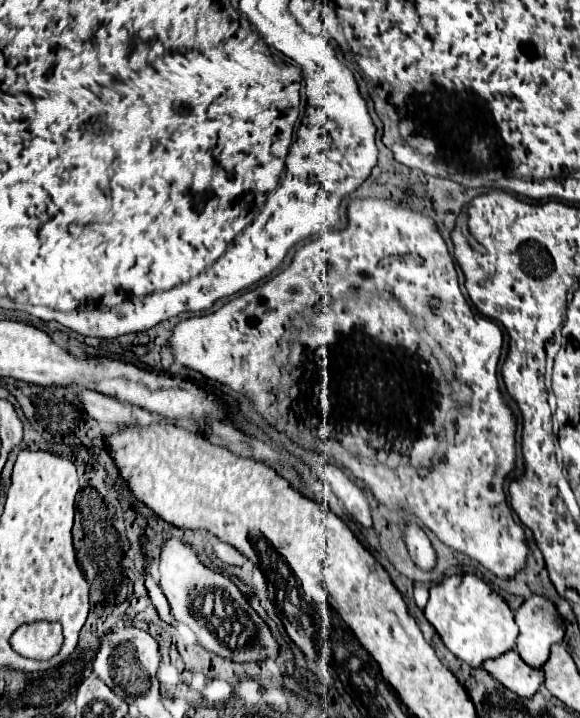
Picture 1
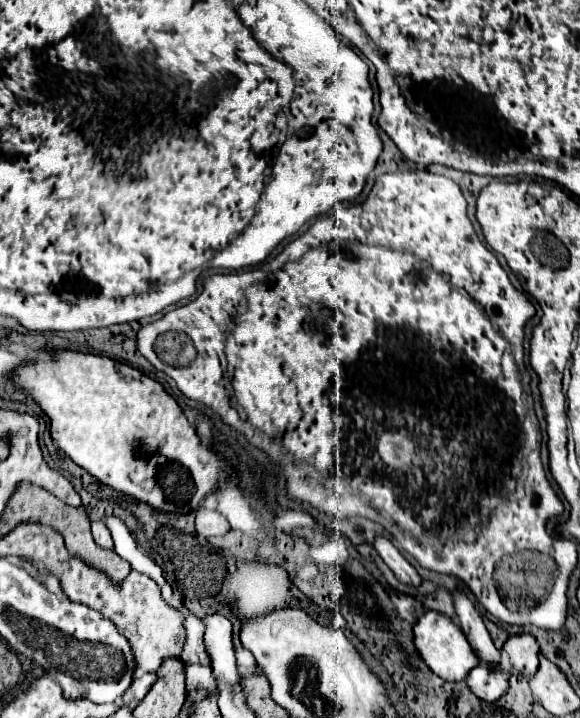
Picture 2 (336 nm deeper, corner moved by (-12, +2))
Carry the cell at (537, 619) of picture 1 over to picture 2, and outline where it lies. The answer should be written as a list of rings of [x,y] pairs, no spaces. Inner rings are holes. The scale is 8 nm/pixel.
[[[522,632],[522,634],[514,634],[506,640],[504,650],[510,656],[510,662],[514,666],[514,670],[518,670],[520,674],[532,676],[536,674],[538,666],[540,666],[540,644],[536,642],[536,636],[532,632]]]

